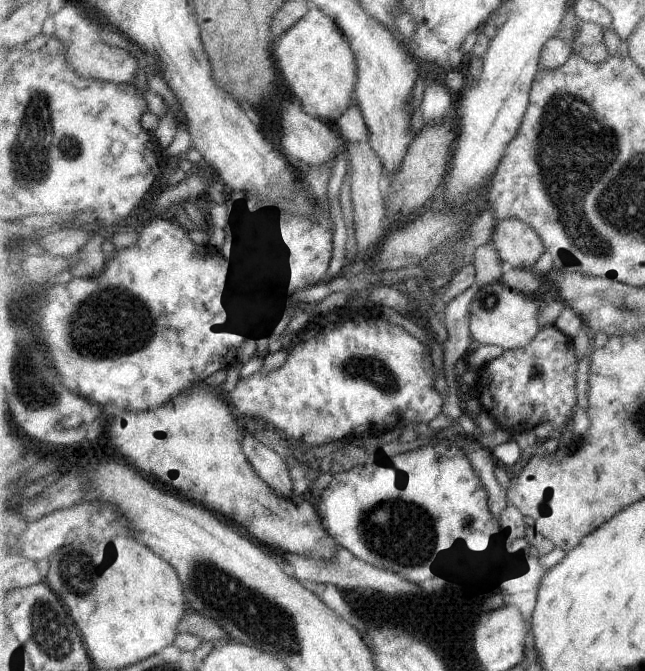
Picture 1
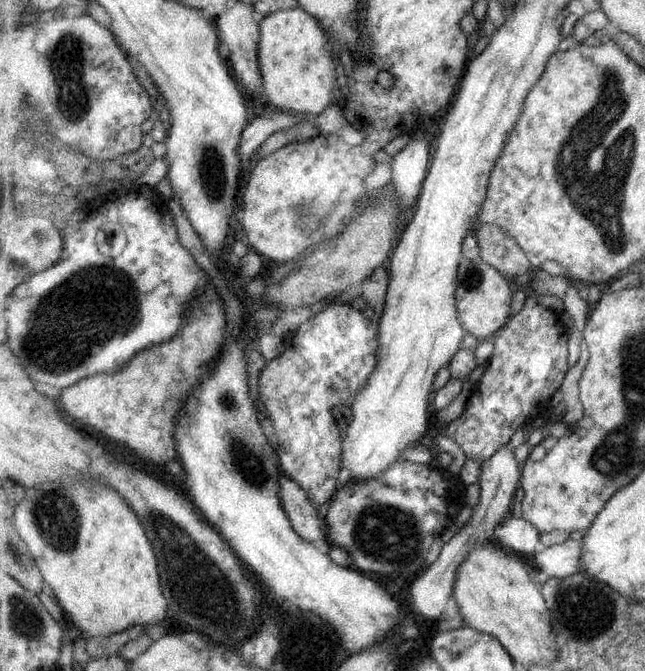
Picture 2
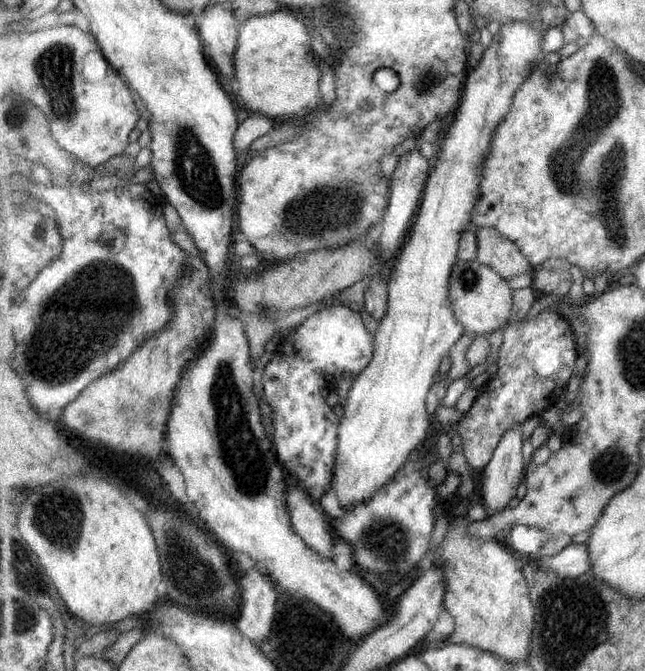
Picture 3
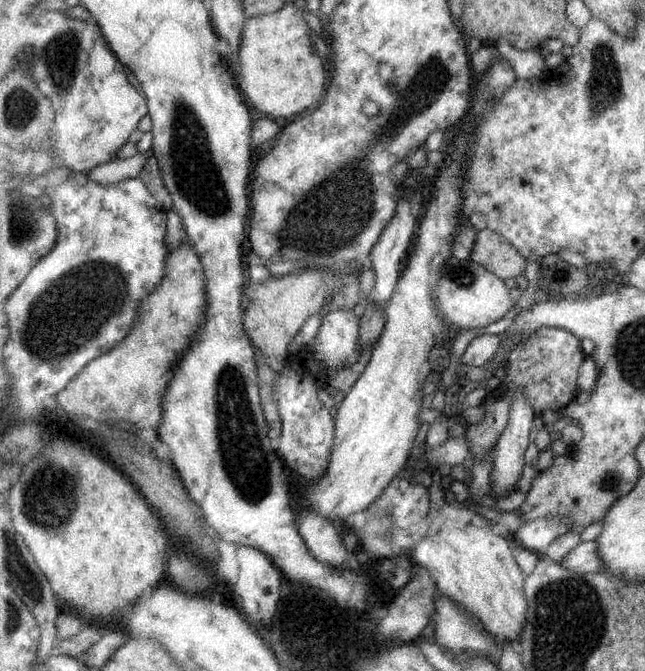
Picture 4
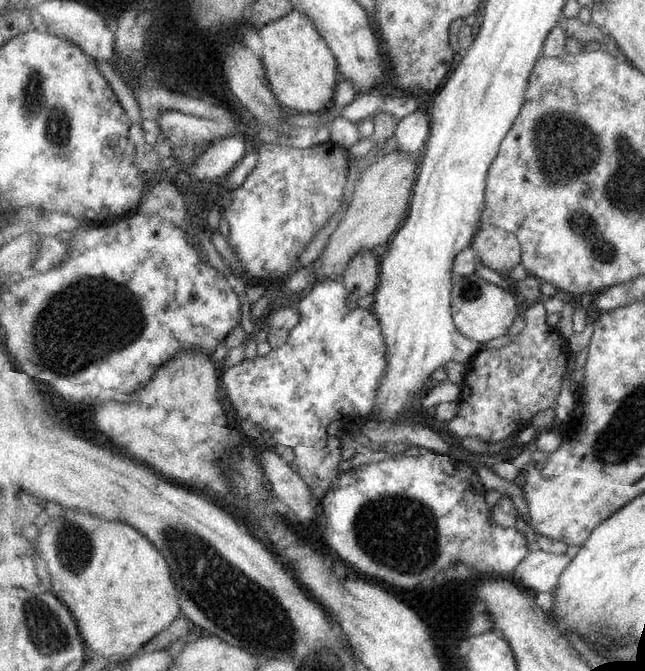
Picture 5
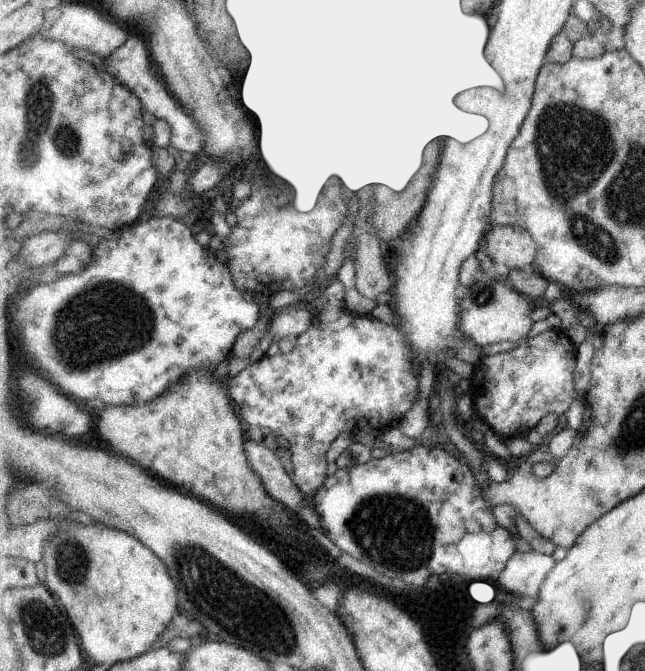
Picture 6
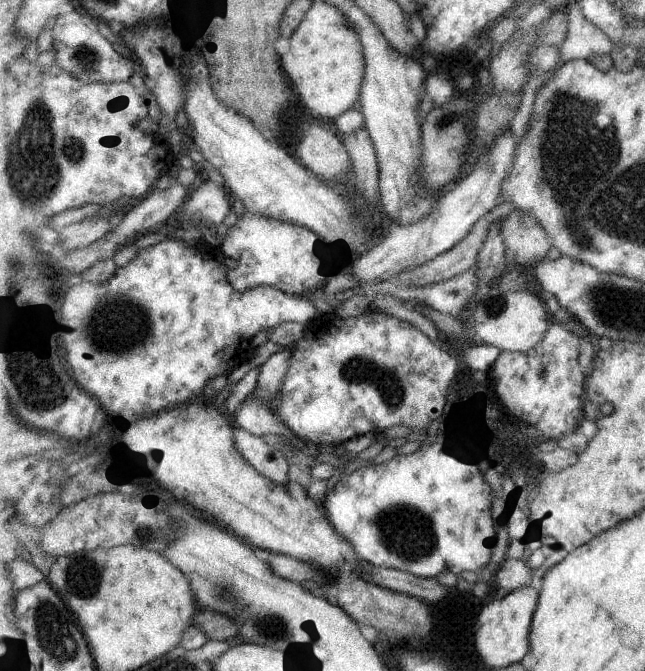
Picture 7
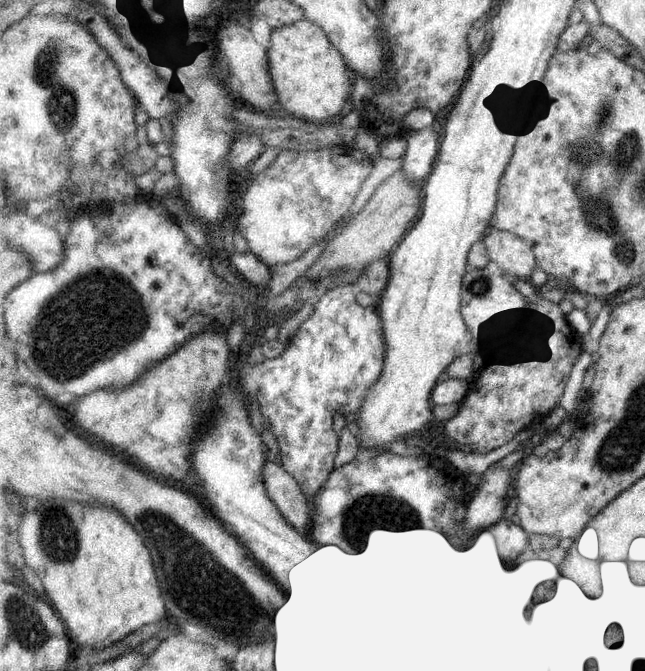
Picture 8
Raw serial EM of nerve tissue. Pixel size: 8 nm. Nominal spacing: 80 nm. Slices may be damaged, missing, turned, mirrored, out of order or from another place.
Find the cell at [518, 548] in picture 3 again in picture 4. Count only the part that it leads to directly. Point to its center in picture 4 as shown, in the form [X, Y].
[537, 536]

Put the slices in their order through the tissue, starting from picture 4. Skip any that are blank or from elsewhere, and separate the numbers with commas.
4, 3, 2, 8, 5, 6, 1, 7

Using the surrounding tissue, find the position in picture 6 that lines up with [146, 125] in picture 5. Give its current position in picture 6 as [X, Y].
[155, 126]

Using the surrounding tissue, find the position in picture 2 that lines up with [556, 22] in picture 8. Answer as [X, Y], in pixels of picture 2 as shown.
[561, 18]

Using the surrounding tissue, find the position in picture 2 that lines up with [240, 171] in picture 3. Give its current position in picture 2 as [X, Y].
[251, 170]

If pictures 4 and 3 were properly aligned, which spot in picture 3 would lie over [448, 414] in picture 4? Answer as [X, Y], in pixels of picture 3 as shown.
[449, 415]

